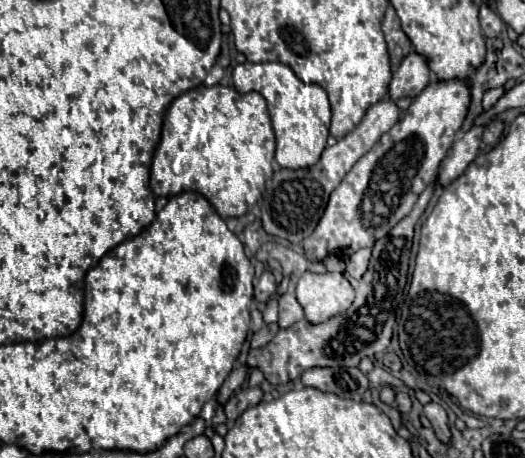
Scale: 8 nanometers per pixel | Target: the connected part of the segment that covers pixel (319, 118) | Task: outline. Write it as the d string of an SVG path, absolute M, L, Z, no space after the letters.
M242 63L234 67L234 87L240 93L258 91L266 103L276 135L276 161L284 169L312 167L326 149L330 127L330 103L320 85L302 83L288 65L282 63Z

